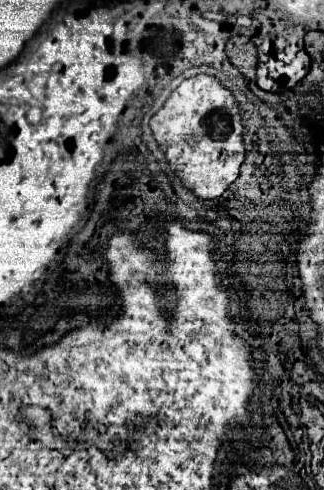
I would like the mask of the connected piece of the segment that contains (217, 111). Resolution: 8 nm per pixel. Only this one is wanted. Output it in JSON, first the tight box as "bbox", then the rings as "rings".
{"bbox":[149,75,245,199],"rings":[[[195,75],[185,79],[167,99],[167,103],[149,121],[153,137],[159,149],[165,153],[169,167],[179,177],[179,181],[191,189],[199,199],[217,199],[223,191],[239,177],[239,167],[245,159],[243,149],[243,125],[239,115],[239,105],[229,89],[225,89],[215,77]]]}

